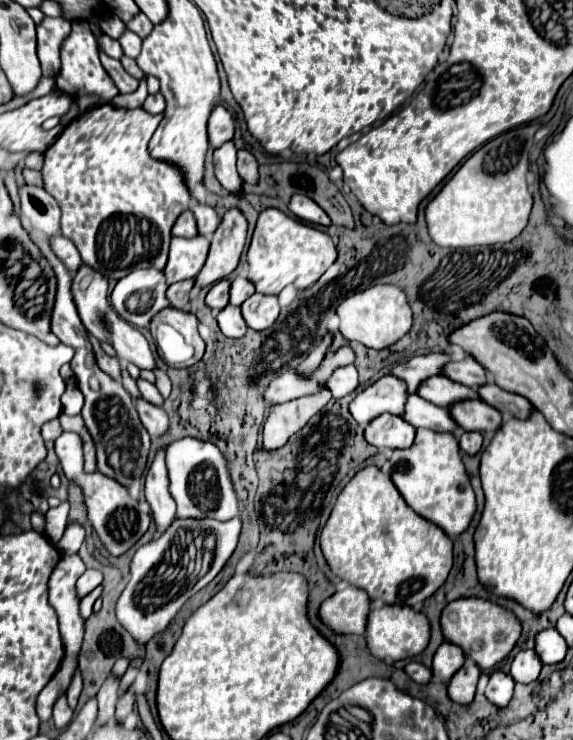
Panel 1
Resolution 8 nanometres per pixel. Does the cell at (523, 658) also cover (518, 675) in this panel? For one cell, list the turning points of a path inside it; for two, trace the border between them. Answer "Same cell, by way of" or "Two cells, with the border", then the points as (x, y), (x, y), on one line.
Same cell, by way of (528, 667)

